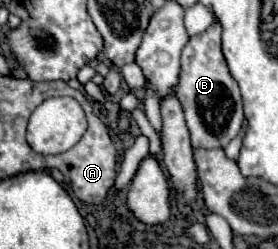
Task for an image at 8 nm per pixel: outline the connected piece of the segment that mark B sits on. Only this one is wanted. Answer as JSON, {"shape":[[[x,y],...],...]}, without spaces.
{"shape":[[[212,24],[204,34],[192,36],[182,50],[180,82],[176,86],[178,100],[184,108],[186,126],[190,130],[192,148],[226,148],[242,128],[242,98],[234,78],[228,72],[224,54],[220,50],[220,24]]]}

